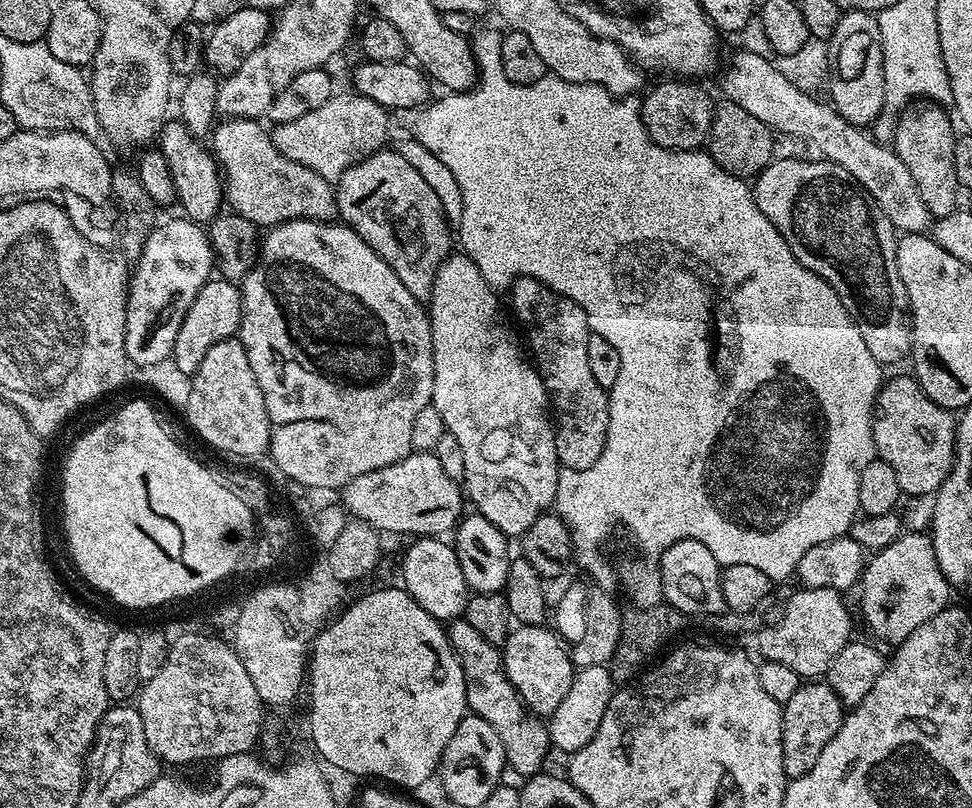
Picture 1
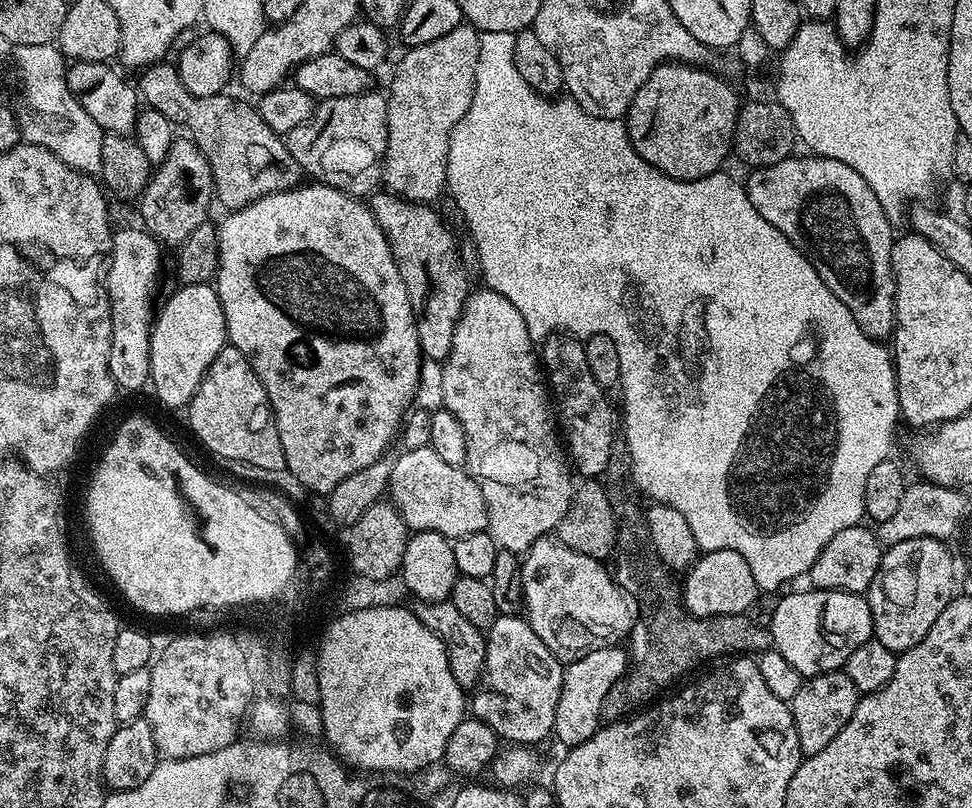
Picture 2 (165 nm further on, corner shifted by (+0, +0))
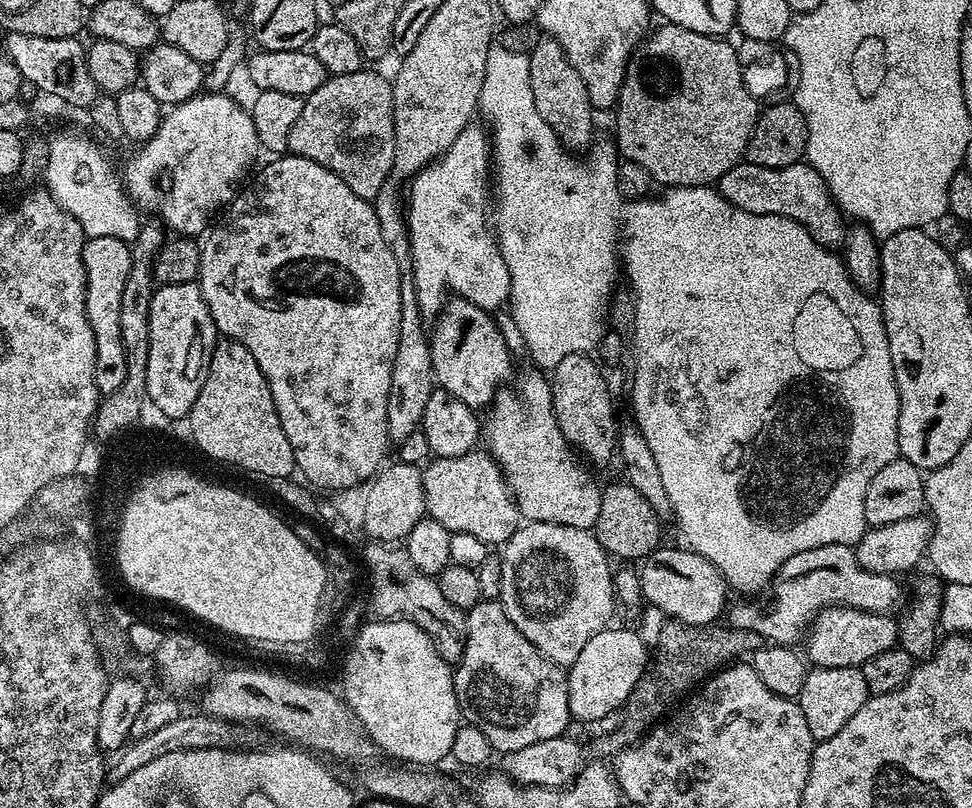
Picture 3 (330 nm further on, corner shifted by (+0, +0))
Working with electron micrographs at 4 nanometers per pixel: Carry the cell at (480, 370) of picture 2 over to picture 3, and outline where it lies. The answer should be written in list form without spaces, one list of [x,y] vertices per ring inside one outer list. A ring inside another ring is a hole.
[[[524,376],[516,384],[516,396],[504,395],[497,395],[491,405],[482,436],[486,444],[488,440],[488,455],[500,465],[510,485],[521,517],[533,524],[595,529],[602,488],[588,477],[585,465],[558,426],[552,413],[549,381],[545,377]]]

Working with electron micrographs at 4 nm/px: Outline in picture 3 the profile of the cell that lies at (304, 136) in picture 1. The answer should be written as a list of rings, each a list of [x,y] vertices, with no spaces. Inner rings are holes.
[[[376,72],[332,76],[314,94],[303,97],[302,114],[290,130],[288,152],[330,170],[358,198],[372,202],[389,183],[396,153],[392,85]]]

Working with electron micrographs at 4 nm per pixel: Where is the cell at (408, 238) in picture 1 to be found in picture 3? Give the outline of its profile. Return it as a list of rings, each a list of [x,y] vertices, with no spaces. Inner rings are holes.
[[[452,298],[435,317],[436,325],[430,328],[428,345],[435,383],[473,410],[487,409],[501,391],[500,383],[512,372],[508,344],[492,316],[491,311],[479,308],[474,302]]]

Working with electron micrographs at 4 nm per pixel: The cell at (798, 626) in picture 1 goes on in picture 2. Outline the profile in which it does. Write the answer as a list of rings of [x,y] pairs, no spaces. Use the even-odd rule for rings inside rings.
[[[825,588],[807,591],[782,597],[770,621],[772,648],[804,678],[843,669],[850,654],[854,654],[862,642],[873,639],[870,606],[861,593]]]

